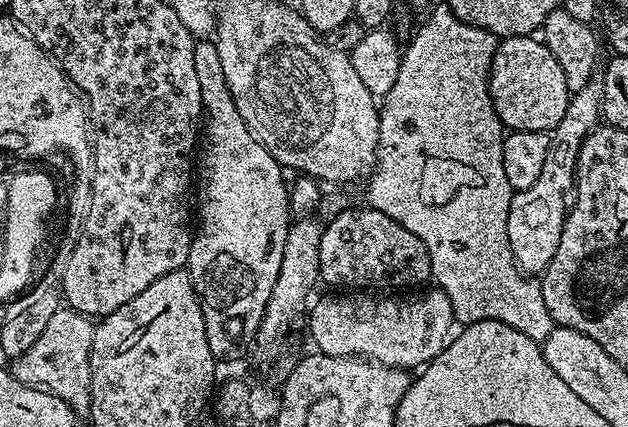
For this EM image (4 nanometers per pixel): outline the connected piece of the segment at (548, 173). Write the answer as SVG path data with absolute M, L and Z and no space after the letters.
M595 77L584 85L584 89L573 92L568 101L568 109L564 117L560 117L560 125L556 125L553 131L549 132L550 144L548 154L544 157L544 166L540 168L540 177L536 177L533 185L528 185L528 189L514 192L510 208L508 209L508 245L514 254L516 265L521 269L522 274L531 277L541 276L546 270L546 266L556 257L556 245L560 245L560 233L564 233L564 221L566 214L570 211L572 196L576 190L576 180L578 178L578 154L594 128L599 126L601 117L604 115L604 83L601 78Z

